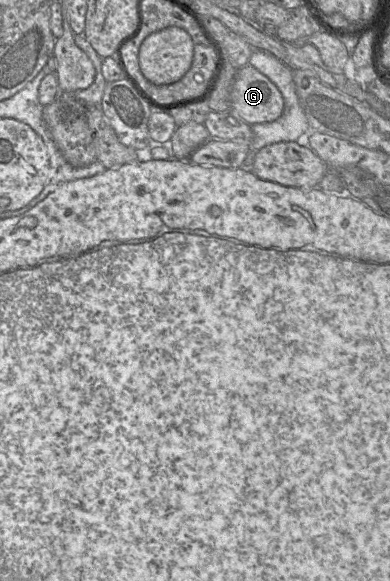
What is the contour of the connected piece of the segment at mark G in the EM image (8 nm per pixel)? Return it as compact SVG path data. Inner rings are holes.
M247 64L237 71L231 91L231 110L249 125L277 120L283 113L284 99L274 83Z

